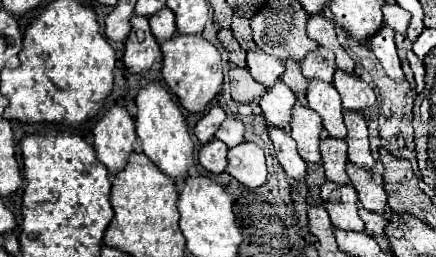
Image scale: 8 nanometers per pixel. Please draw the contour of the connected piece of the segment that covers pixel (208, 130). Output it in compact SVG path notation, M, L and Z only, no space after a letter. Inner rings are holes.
M220 105L210 107L194 127L194 135L198 137L198 141L208 143L210 139L214 139L214 133L218 131L218 127L222 125L224 119L226 119L226 113L224 113L224 109Z

